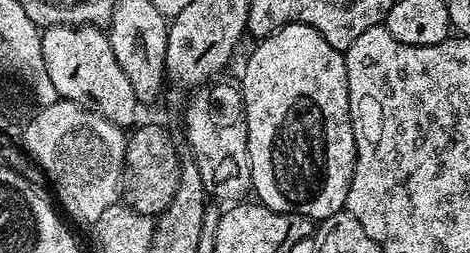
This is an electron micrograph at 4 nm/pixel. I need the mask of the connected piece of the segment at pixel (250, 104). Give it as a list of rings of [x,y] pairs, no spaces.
[[[287,24],[279,28],[274,34],[268,34],[266,38],[256,43],[253,55],[245,62],[245,75],[239,81],[241,98],[245,102],[245,123],[247,124],[247,148],[249,149],[249,163],[251,164],[251,176],[253,177],[252,193],[256,201],[261,205],[271,208],[275,212],[284,214],[302,214],[310,220],[329,218],[332,214],[340,214],[345,210],[345,201],[349,185],[353,179],[353,165],[357,149],[355,148],[355,136],[353,125],[349,119],[349,89],[347,88],[347,68],[345,56],[342,51],[331,48],[327,40],[315,28],[307,24]]]

